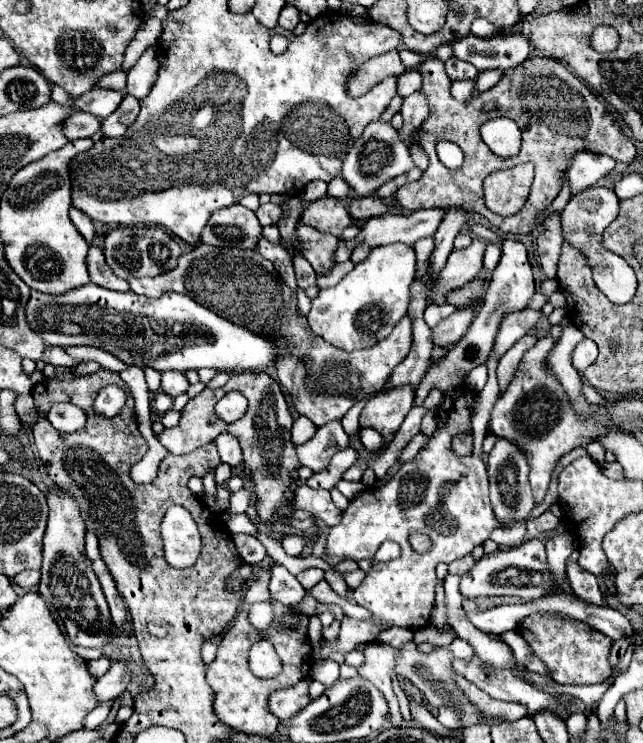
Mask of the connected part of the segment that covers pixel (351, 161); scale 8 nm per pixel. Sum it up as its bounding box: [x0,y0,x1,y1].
[342,120,414,196]

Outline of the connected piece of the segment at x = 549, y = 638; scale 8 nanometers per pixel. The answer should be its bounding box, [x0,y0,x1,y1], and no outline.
[520,614,612,684]

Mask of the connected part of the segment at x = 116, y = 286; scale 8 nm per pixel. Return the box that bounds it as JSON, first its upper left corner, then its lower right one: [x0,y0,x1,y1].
[86,244,130,292]

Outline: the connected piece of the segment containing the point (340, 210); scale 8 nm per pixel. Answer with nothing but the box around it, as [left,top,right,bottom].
[302,198,352,238]

